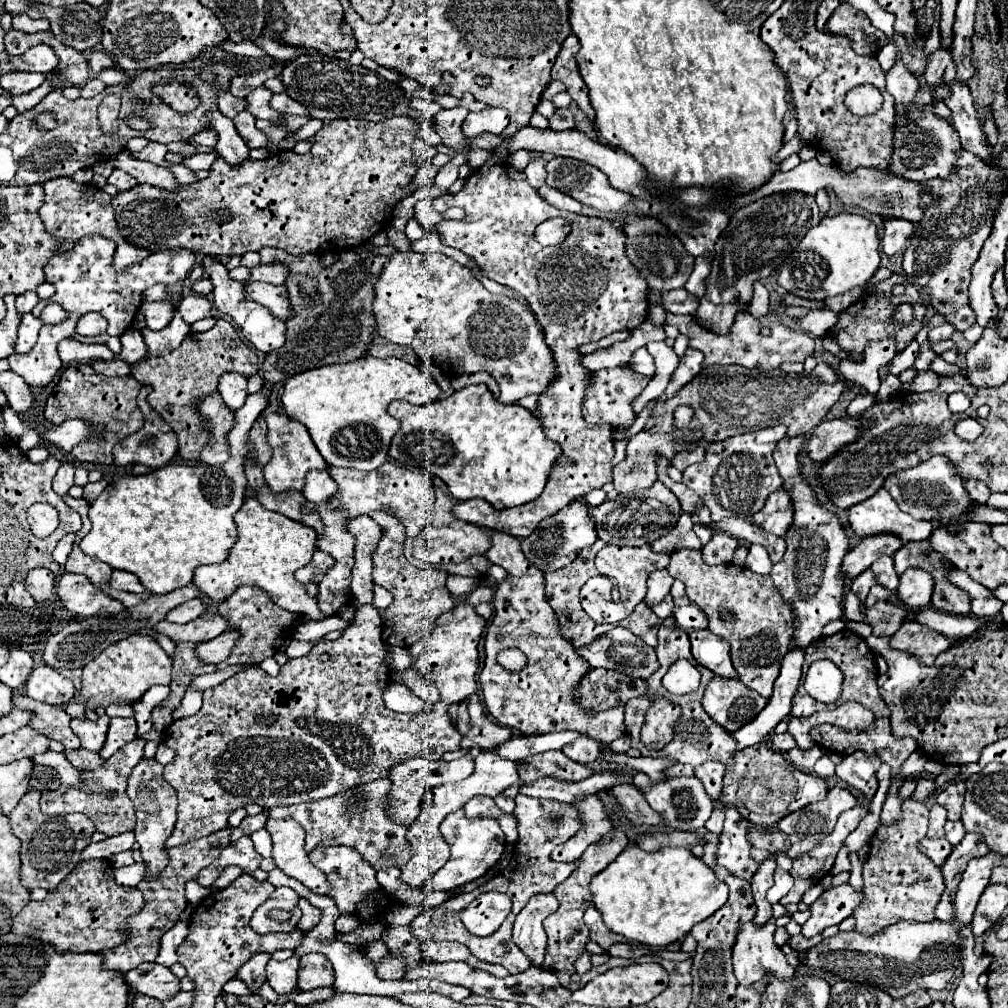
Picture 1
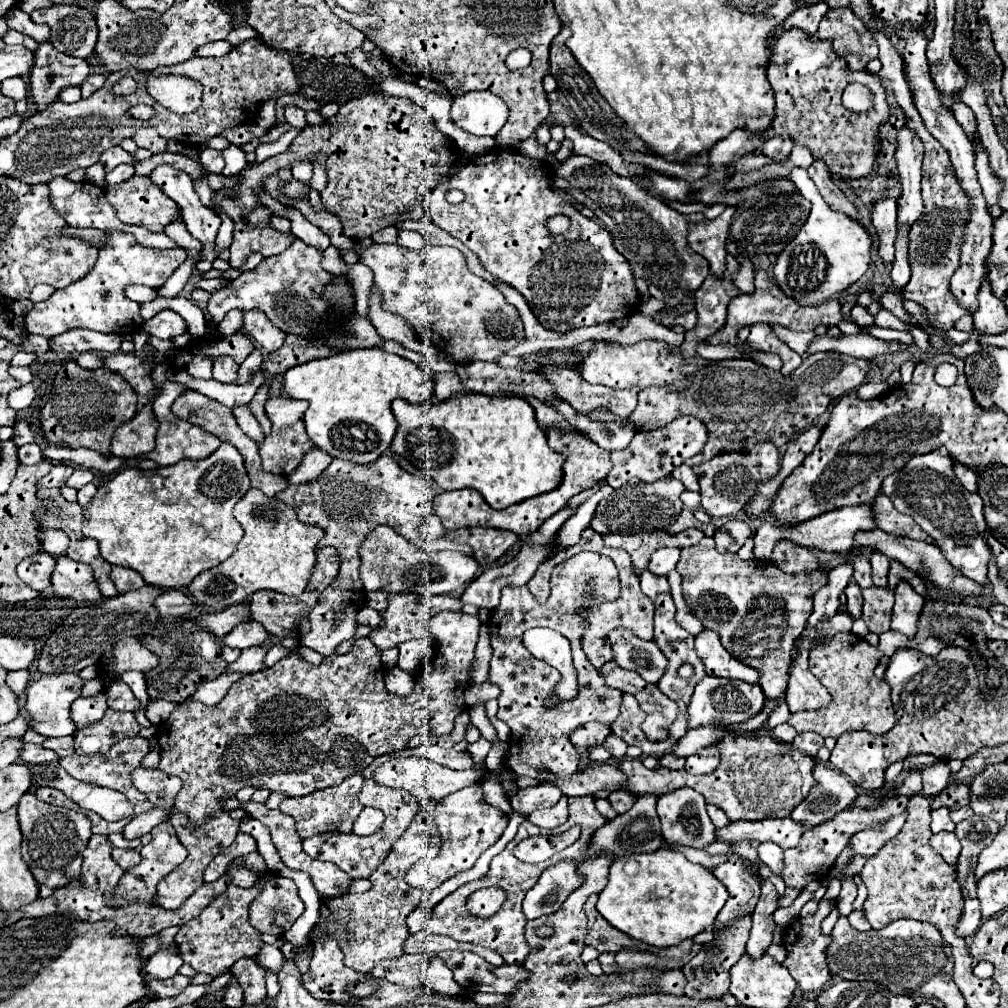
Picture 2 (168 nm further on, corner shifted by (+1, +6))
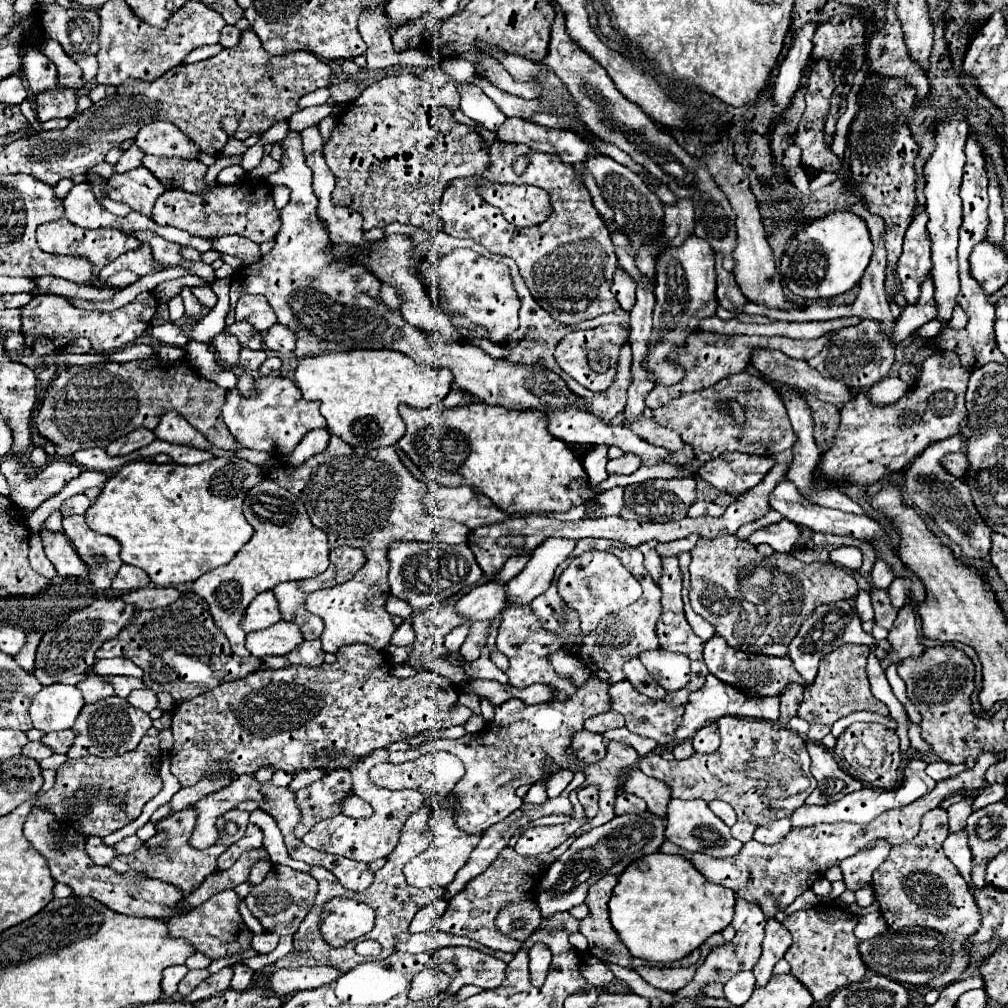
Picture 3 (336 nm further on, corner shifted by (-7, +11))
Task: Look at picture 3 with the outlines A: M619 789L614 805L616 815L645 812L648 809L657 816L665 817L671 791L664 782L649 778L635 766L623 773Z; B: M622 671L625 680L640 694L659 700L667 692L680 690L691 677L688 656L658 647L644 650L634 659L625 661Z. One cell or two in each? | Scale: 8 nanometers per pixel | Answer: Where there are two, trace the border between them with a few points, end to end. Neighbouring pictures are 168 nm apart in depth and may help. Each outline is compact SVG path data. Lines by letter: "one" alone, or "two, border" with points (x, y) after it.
A: two, border (620, 791), (637, 795), (644, 802), (646, 808)
B: two, border (638, 657), (652, 678), (667, 691)

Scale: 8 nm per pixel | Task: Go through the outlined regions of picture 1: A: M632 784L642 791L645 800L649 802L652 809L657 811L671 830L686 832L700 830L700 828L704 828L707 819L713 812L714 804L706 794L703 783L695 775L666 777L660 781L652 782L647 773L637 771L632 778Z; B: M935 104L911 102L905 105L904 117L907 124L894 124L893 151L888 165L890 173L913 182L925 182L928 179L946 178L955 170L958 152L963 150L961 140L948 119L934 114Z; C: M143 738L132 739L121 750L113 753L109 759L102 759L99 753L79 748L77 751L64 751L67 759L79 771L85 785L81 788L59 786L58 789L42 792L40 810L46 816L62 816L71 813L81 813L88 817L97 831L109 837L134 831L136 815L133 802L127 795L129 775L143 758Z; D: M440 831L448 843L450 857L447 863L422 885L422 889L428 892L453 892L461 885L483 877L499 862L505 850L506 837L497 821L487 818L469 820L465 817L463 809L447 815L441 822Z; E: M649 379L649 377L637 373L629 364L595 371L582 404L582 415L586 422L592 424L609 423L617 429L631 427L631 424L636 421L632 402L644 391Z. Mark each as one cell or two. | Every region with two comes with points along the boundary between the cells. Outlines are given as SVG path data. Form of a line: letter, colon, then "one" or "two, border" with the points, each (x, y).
A: one
B: one
C: two, border (106, 759), (95, 770), (82, 772)
D: one
E: one

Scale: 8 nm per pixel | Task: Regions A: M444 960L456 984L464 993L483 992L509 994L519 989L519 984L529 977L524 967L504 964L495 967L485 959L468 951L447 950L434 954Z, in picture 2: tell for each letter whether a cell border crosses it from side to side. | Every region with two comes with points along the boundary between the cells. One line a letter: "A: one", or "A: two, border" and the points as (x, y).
A: one

